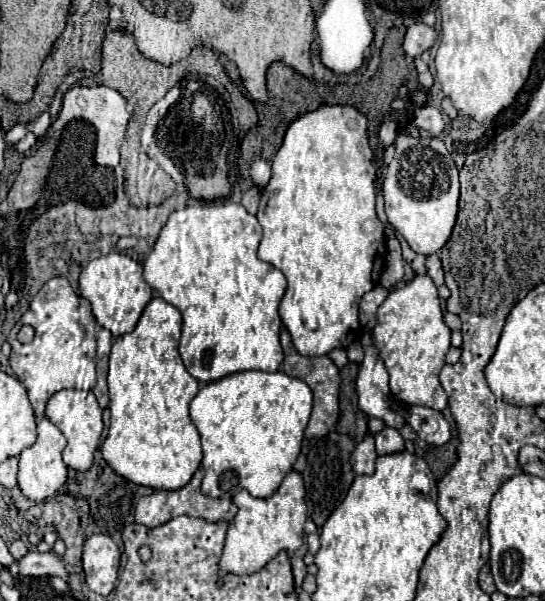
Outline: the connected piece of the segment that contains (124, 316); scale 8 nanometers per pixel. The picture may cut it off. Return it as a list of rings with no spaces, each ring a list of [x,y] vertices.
[[[123,253],[101,255],[89,261],[89,265],[79,273],[79,295],[91,303],[91,313],[95,321],[111,331],[115,339],[135,329],[145,305],[153,297],[153,291],[145,283],[141,273],[143,267]]]

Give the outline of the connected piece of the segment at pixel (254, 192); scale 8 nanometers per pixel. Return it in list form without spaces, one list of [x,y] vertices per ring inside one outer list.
[[[252,187],[242,197],[241,204],[252,215],[256,215],[258,211],[260,195],[260,189],[257,187]]]

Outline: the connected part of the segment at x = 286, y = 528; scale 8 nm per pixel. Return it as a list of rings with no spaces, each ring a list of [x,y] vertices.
[[[289,471],[269,499],[251,497],[247,491],[239,491],[233,497],[233,503],[239,507],[237,515],[229,523],[225,535],[223,555],[219,559],[219,583],[223,583],[227,573],[233,575],[251,575],[263,569],[271,559],[277,557],[279,551],[297,551],[303,545],[303,523],[307,521],[307,505],[305,505],[305,485],[297,471]]]

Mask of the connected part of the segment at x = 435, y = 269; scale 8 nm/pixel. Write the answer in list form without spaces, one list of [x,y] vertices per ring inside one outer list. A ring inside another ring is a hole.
[[[431,255],[427,259],[427,275],[435,281],[437,287],[445,285],[445,275],[443,275],[443,265],[441,265],[441,259],[437,255]]]

